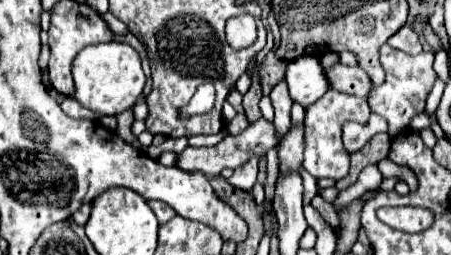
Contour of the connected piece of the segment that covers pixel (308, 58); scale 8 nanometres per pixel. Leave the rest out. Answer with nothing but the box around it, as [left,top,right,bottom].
[285,55,329,107]

